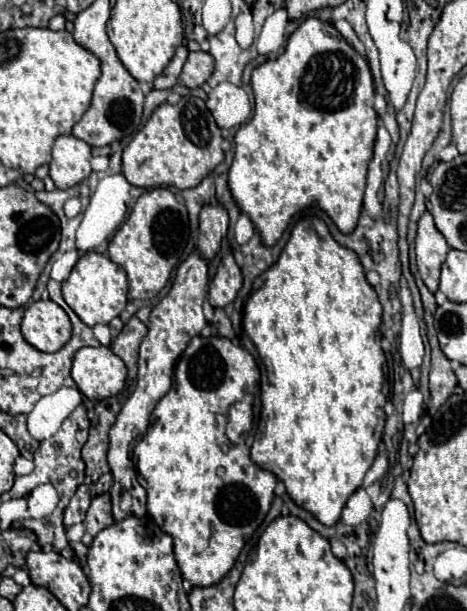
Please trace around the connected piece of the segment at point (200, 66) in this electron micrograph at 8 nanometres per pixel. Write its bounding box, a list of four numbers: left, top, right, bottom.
[179,51,213,89]

